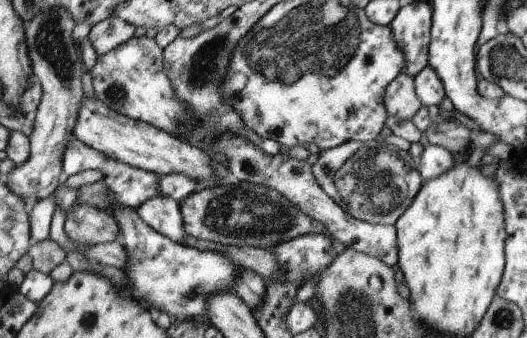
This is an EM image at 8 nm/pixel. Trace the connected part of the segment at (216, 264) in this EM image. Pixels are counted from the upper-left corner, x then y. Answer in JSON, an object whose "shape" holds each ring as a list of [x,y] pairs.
{"shape":[[[108,189],[107,192],[109,194],[109,200],[112,201],[110,205],[112,205],[112,215],[113,218],[116,220],[116,223],[120,230],[120,235],[122,235],[123,239],[123,248],[124,253],[126,253],[126,263],[123,266],[124,277],[127,282],[122,285],[117,285],[118,293],[122,295],[122,297],[126,297],[126,299],[132,299],[132,301],[136,301],[141,306],[144,306],[146,309],[152,311],[152,313],[159,314],[159,313],[166,313],[171,319],[173,318],[180,318],[180,319],[187,319],[187,318],[203,318],[204,311],[206,311],[206,299],[210,297],[210,295],[214,295],[214,293],[220,293],[220,291],[231,291],[234,287],[234,279],[238,277],[238,273],[240,273],[241,267],[236,265],[234,261],[230,261],[228,257],[224,257],[224,255],[220,255],[220,253],[212,253],[212,251],[198,251],[198,249],[192,249],[192,247],[186,247],[186,245],[182,245],[178,242],[173,242],[168,239],[168,237],[164,237],[164,235],[160,235],[160,233],[156,233],[150,226],[146,225],[144,221],[136,215],[135,209],[130,209],[129,207],[120,205],[116,200],[113,199],[113,195],[109,193]]]}

